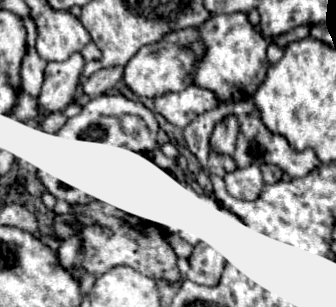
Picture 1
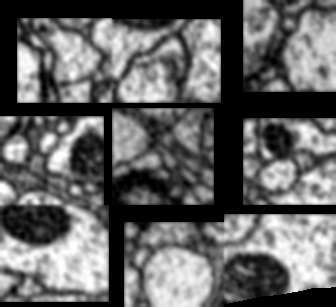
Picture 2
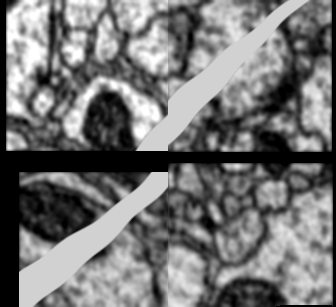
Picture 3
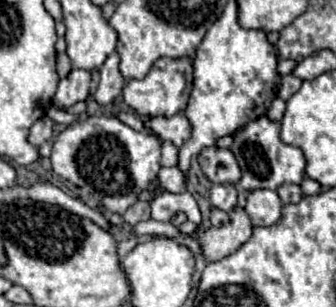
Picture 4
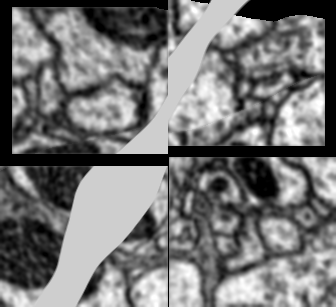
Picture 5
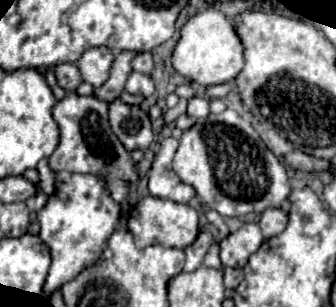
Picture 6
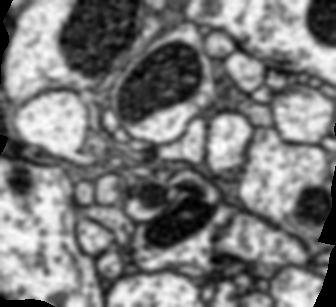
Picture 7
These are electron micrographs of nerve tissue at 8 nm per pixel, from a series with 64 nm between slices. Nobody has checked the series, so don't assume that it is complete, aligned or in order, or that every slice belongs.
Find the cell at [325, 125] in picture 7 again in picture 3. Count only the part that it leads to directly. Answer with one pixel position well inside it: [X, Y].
[83, 3]

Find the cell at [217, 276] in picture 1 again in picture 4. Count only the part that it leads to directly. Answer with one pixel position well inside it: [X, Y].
[217, 242]

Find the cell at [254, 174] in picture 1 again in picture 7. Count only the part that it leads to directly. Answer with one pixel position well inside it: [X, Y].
[94, 239]

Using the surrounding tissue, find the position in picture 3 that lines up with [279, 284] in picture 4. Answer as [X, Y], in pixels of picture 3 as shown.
[296, 278]

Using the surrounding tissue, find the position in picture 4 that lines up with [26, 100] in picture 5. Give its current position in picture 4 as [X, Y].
[89, 85]

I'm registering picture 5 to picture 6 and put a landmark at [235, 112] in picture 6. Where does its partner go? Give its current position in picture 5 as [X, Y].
[128, 252]

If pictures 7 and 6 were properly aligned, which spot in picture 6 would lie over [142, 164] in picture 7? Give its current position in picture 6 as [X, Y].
[156, 137]

